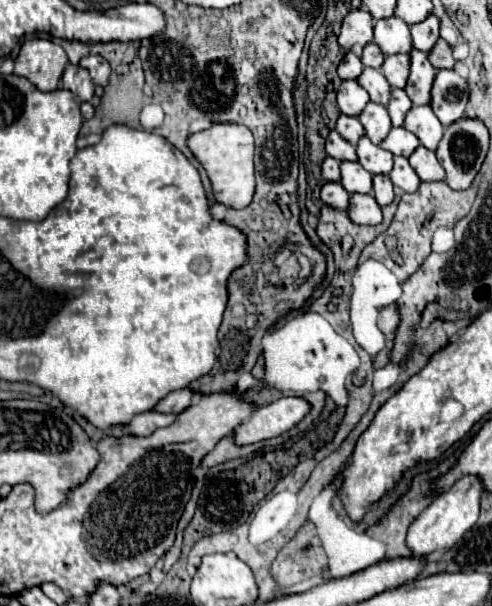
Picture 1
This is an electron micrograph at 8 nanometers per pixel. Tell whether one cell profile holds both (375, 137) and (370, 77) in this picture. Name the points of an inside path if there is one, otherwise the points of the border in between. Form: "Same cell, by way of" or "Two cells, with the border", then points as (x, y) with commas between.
Two cells, with the border (370, 101), (376, 102), (377, 104), (382, 104), (383, 106), (387, 107)

